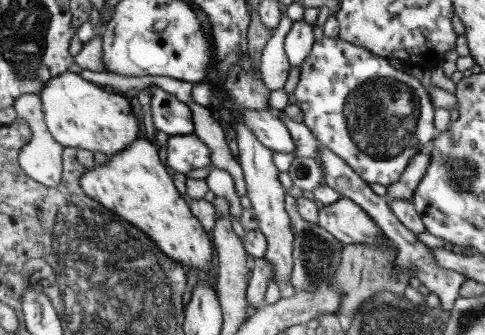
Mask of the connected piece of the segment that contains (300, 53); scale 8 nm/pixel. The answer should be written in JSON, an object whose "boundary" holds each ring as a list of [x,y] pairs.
{"boundary":[[[294,21],[292,29],[285,39],[285,49],[292,67],[302,65],[312,53],[314,44],[314,25],[302,21]]]}

